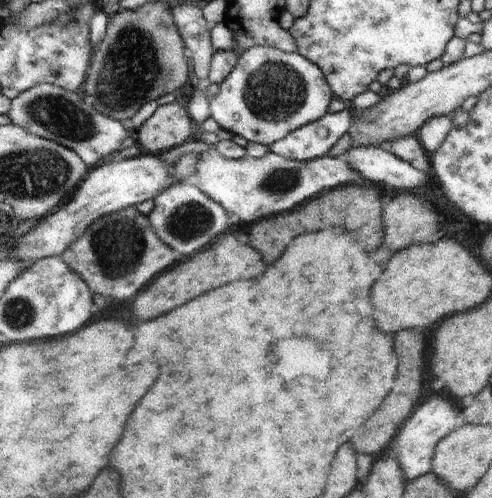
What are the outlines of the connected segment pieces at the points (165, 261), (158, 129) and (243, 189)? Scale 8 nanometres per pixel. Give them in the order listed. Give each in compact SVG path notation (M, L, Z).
M133 207L103 216L63 257L88 284L92 284L92 292L122 300L138 297L152 278L160 276L182 259L176 249L158 236L149 216Z
M178 102L160 105L138 130L137 143L143 151L160 155L194 138L195 121L188 108Z
M217 147L203 153L199 164L200 188L208 196L223 204L241 224L250 225L258 218L279 215L291 211L302 202L314 198L334 187L346 186L361 181L347 162L328 155L307 161L288 159L273 153L261 158L246 153L241 158L226 156Z

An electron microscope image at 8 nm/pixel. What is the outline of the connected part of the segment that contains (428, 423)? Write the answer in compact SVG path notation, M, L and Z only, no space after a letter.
M444 393L444 396L428 398L416 412L412 413L412 418L408 418L404 422L406 424L400 428L398 436L394 436L396 440L393 438L390 445L396 453L397 461L404 472L406 482L408 482L432 472L438 444L452 431L464 425L464 416L461 412L461 405Z

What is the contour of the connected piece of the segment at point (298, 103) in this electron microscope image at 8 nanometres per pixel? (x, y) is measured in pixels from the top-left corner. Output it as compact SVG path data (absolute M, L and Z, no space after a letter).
M258 45L239 56L220 93L211 100L211 113L220 126L232 134L242 136L248 142L270 146L297 128L322 119L330 102L331 85L319 65L298 52L287 53Z

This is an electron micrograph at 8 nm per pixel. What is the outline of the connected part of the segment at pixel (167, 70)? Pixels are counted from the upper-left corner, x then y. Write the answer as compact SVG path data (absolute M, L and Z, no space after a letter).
M168 1L148 3L136 10L124 9L110 17L107 35L93 54L92 70L85 89L87 96L92 98L92 104L106 116L119 121L134 118L144 104L158 100L164 94L172 94L188 82L190 62L184 48L187 44L177 27L172 5Z

